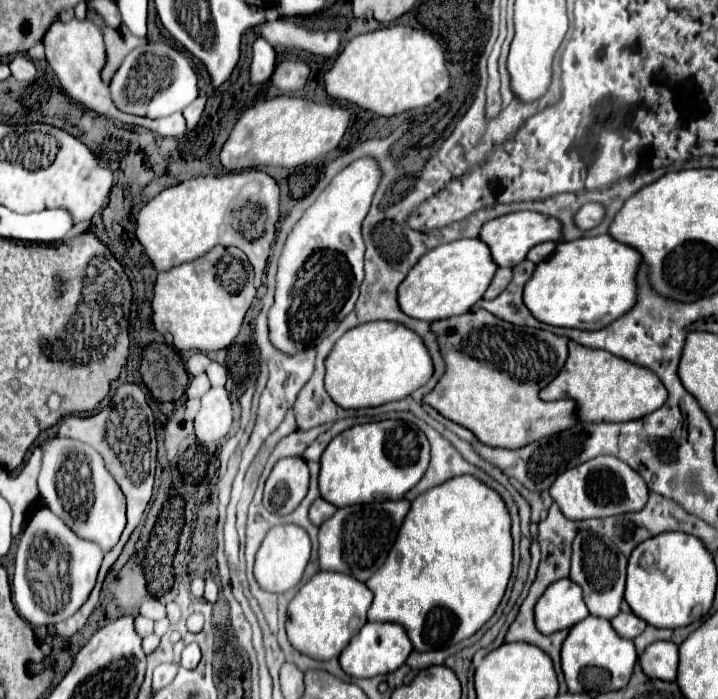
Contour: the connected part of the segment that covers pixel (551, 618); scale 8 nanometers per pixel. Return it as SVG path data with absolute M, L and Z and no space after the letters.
M568 578L550 584L534 606L534 624L542 634L572 628L586 616L588 608L582 600L582 592L578 584L572 584Z

